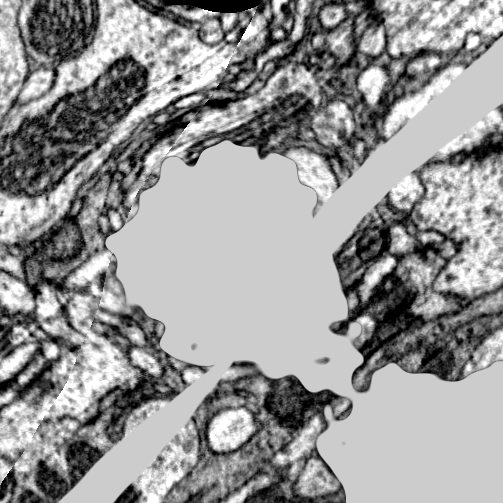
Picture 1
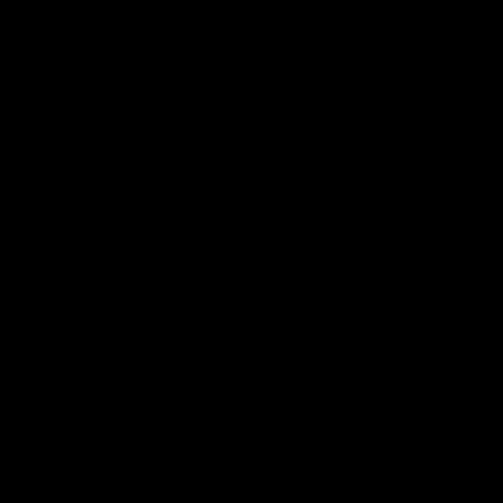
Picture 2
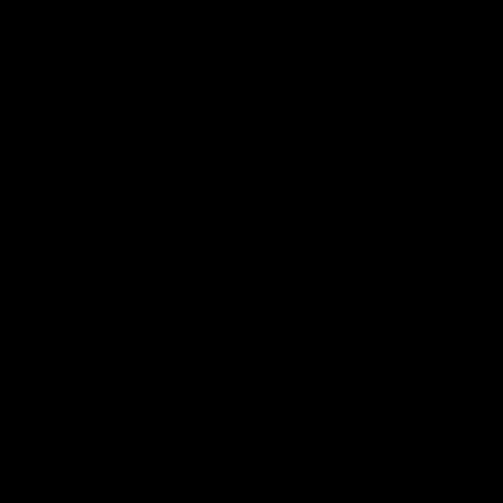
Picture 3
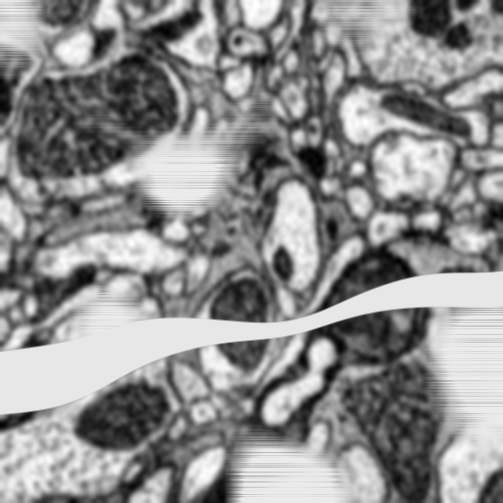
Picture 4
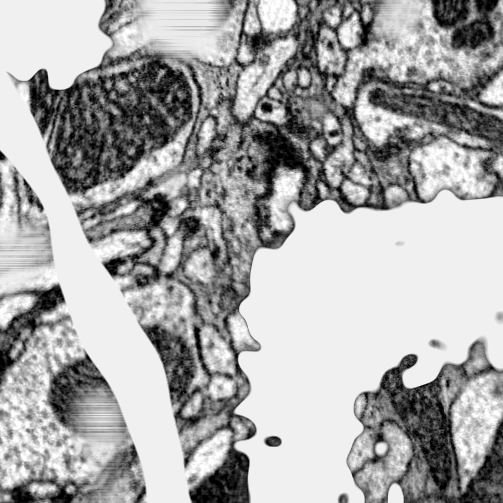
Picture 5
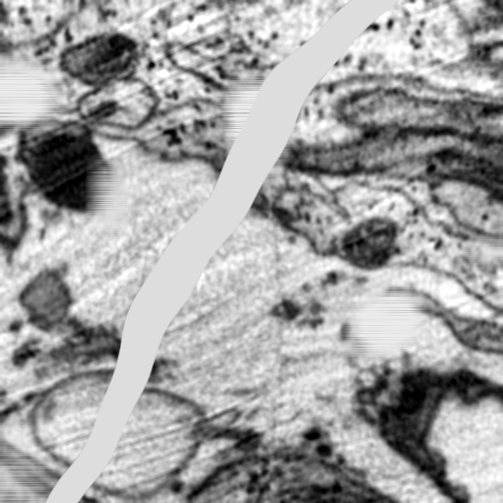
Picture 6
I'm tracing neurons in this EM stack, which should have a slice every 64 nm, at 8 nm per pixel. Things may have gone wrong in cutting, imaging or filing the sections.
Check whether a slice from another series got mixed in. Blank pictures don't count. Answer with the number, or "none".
6

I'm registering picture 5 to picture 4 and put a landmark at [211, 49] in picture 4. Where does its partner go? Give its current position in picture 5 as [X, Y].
[230, 46]

